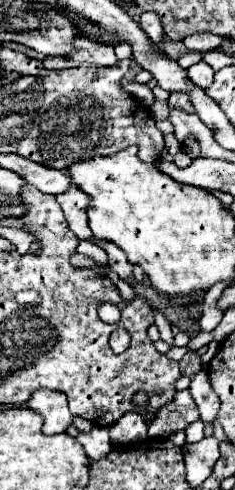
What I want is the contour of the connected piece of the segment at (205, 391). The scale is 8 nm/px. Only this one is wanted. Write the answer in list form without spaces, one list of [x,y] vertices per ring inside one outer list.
[[[199,371],[193,379],[191,379],[191,397],[193,401],[197,403],[199,407],[199,413],[201,413],[201,421],[213,421],[217,417],[217,411],[219,411],[219,397],[217,393],[213,391],[211,383],[209,383],[209,375],[207,371]]]

